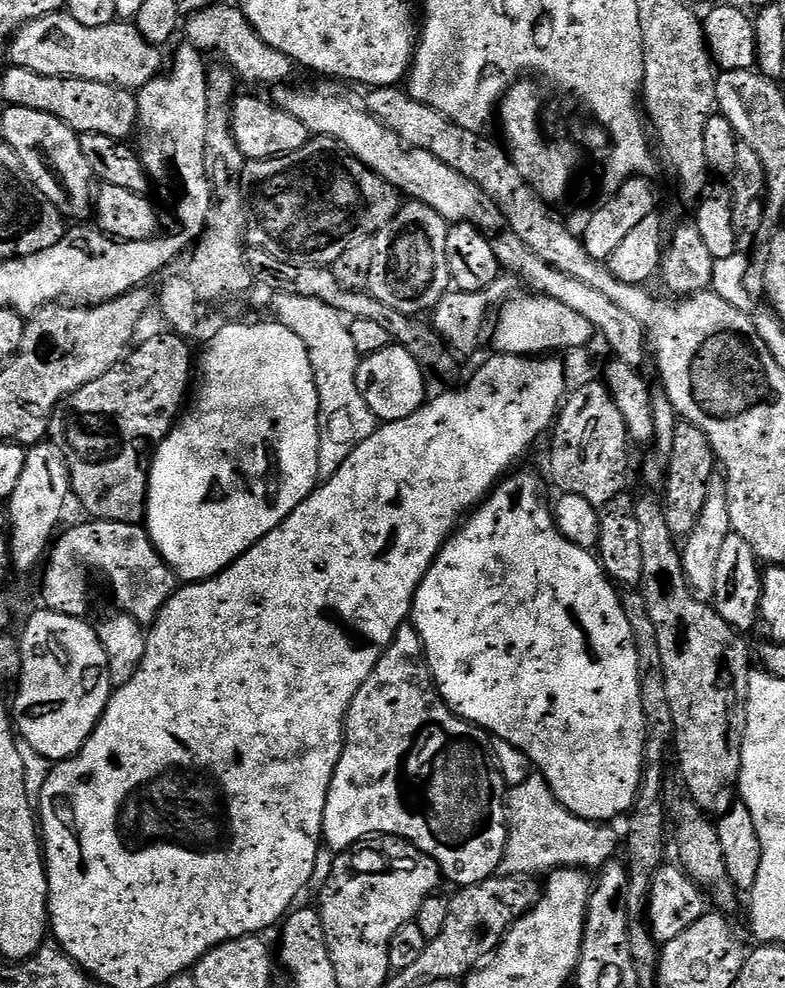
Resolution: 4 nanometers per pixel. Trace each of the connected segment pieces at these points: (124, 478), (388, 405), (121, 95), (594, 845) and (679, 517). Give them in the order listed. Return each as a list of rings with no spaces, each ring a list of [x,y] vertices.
[[[165,330],[161,336],[142,340],[120,363],[106,370],[102,378],[86,382],[86,386],[66,397],[48,421],[51,443],[64,455],[68,467],[71,495],[80,499],[81,506],[93,520],[140,524],[145,519],[150,461],[156,455],[156,447],[166,439],[181,415],[194,380],[194,356],[192,360],[192,348],[185,337]]]
[[[391,342],[384,349],[365,355],[361,359],[356,371],[358,394],[362,394],[366,406],[370,406],[377,421],[386,424],[398,422],[402,418],[410,418],[414,410],[425,404],[424,375],[425,369],[414,358],[414,354],[410,354],[408,348]]]
[[[15,66],[9,67],[4,76],[4,96],[9,105],[30,110],[42,110],[70,126],[78,134],[93,132],[94,134],[108,135],[119,142],[127,141],[127,136],[137,131],[137,97],[127,88],[119,88],[117,84],[106,82],[92,82],[78,78],[50,78],[42,74],[34,74],[34,70],[26,70]]]
[[[533,774],[522,782],[522,786],[514,786],[506,796],[508,805],[508,845],[500,863],[499,875],[517,878],[532,878],[535,872],[551,873],[558,868],[578,868],[581,870],[603,869],[613,859],[616,847],[621,847],[622,836],[604,822],[587,820],[575,816],[565,804],[550,790],[544,777]]]
[[[681,423],[674,434],[672,452],[666,458],[666,479],[662,485],[664,517],[673,537],[686,538],[694,530],[698,514],[702,514],[702,506],[706,506],[708,486],[714,479],[712,471],[717,471],[717,468],[716,455],[712,453],[710,442],[702,430],[693,424]]]

